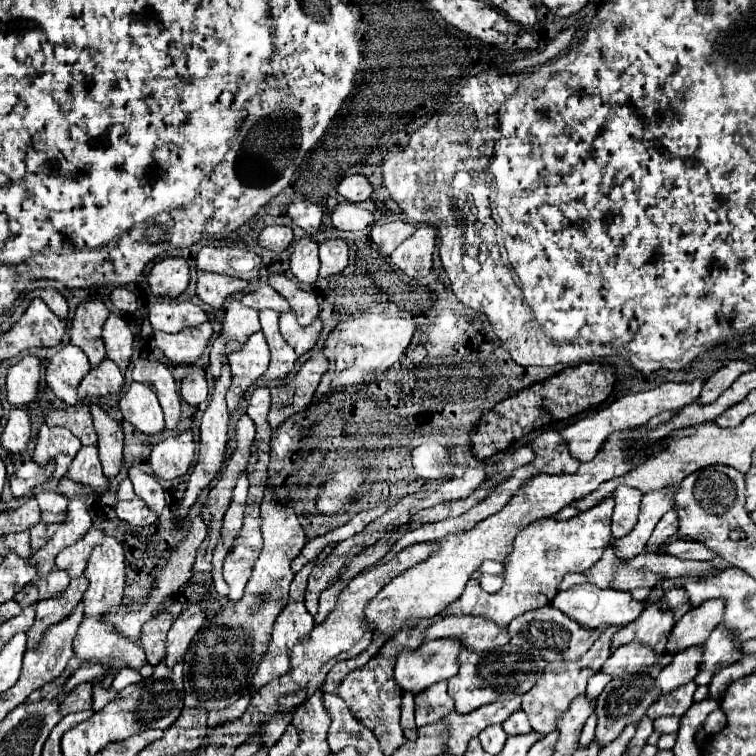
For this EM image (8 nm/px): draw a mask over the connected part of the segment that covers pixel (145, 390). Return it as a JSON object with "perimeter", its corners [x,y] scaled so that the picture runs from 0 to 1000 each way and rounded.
{"perimeter":[[[175,504],[167,512],[156,538],[164,554],[172,557],[183,570],[193,575],[217,570],[217,549],[214,549],[209,525],[196,509]]]}

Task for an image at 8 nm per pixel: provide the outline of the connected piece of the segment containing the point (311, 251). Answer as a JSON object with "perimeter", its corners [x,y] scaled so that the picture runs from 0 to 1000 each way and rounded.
{"perimeter":[[[399,313],[386,321],[386,337],[384,337],[384,356],[392,364],[394,372],[410,377],[421,366],[421,321],[413,313]]]}

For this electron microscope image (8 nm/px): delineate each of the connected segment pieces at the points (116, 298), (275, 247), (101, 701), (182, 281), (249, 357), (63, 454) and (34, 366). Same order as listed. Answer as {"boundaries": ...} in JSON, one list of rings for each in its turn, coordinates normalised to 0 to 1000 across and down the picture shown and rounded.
{"boundaries":[[[[151,380],[146,398],[151,401],[153,409],[159,409],[161,414],[177,414],[180,403],[183,403],[183,393],[177,385],[172,385],[169,380]]],[[[352,298],[341,311],[341,321],[360,332],[376,332],[386,321],[386,316],[386,303],[378,298]]],[[[124,906],[124,935],[122,938],[135,938],[143,927],[148,927],[153,922],[153,911],[132,911],[130,906]]],[[[220,340],[201,353],[196,374],[204,390],[235,393],[249,380],[249,366],[251,353],[243,340]]],[[[347,438],[331,443],[323,459],[317,459],[317,464],[302,470],[302,478],[307,485],[307,509],[299,520],[299,530],[302,530],[302,541],[310,544],[310,538],[328,517],[328,512],[336,509],[339,501],[349,496],[354,488],[357,464]]],[[[56,562],[45,578],[42,607],[53,615],[71,610],[74,612],[71,631],[79,634],[87,628],[87,623],[106,591],[108,591],[108,586],[95,575],[95,570],[90,570],[90,565]]],[[[34,470],[11,485],[8,528],[26,538],[45,530],[53,507],[53,478],[48,470]]]]}

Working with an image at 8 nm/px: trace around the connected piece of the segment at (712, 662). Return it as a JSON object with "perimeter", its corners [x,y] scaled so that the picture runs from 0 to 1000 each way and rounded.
{"perimeter":[[[947,829],[937,848],[931,851],[926,888],[937,885],[942,890],[950,890],[955,882],[968,880],[979,869],[981,869],[979,853],[968,848],[968,840],[958,829]]]}

